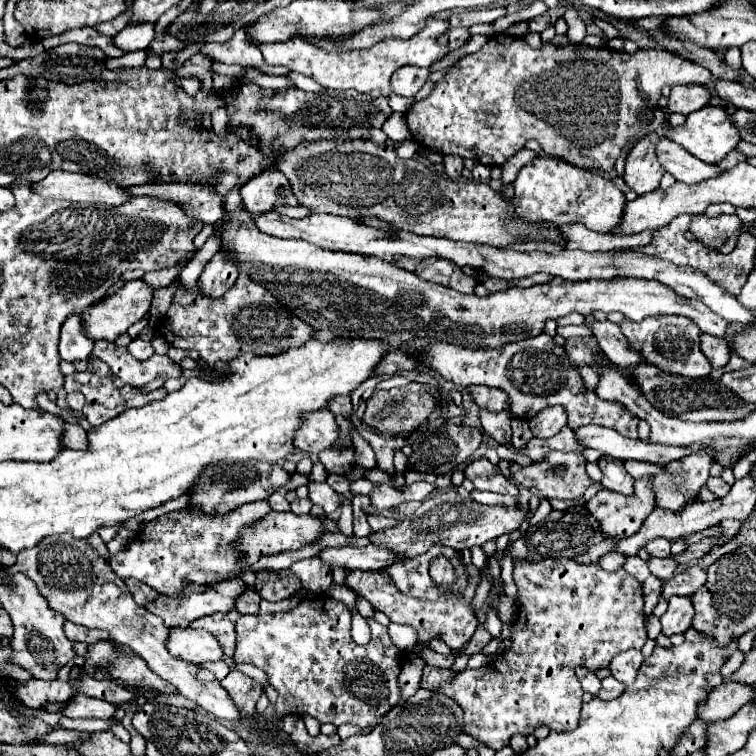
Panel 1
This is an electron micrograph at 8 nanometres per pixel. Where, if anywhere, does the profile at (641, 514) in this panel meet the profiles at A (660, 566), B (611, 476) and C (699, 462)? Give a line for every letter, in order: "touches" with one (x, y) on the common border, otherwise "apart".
A: apart
B: touches (622, 493)
C: touches (652, 492)

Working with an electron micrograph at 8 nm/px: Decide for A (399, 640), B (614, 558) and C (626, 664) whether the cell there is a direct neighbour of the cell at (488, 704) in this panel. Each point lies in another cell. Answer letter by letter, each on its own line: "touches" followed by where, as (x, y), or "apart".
A: apart
B: touches (607, 570)
C: touches (623, 651)

